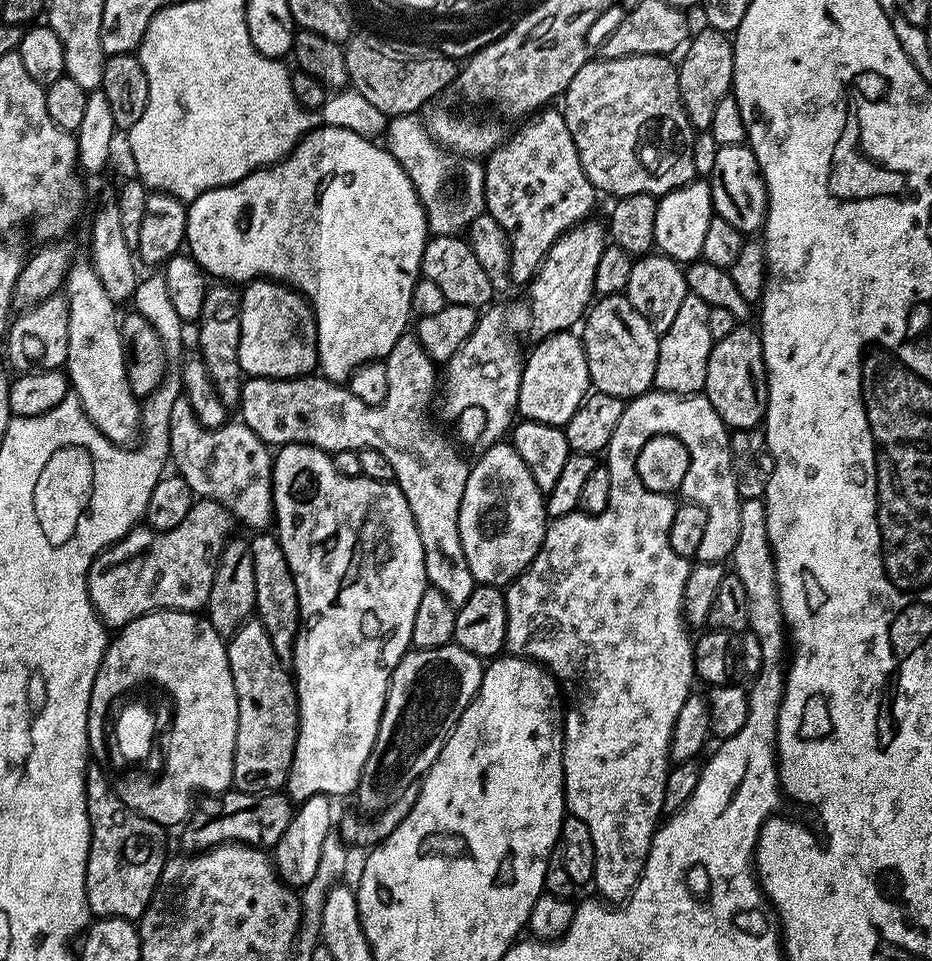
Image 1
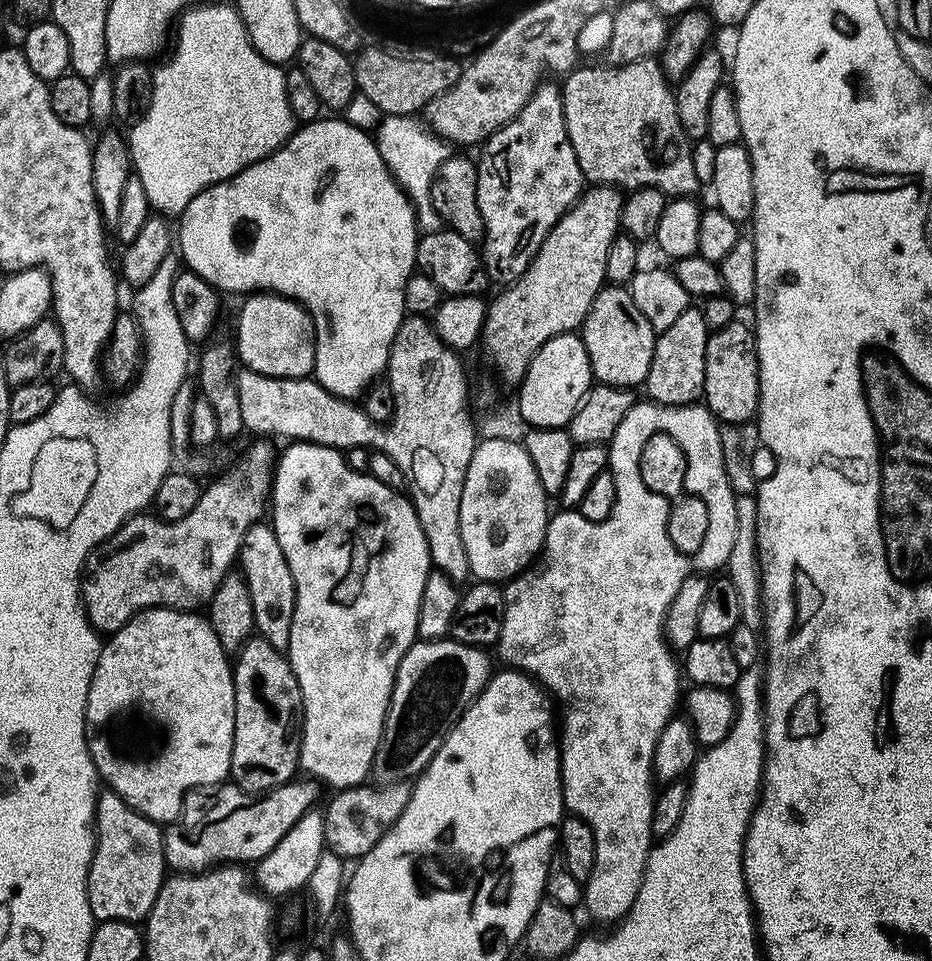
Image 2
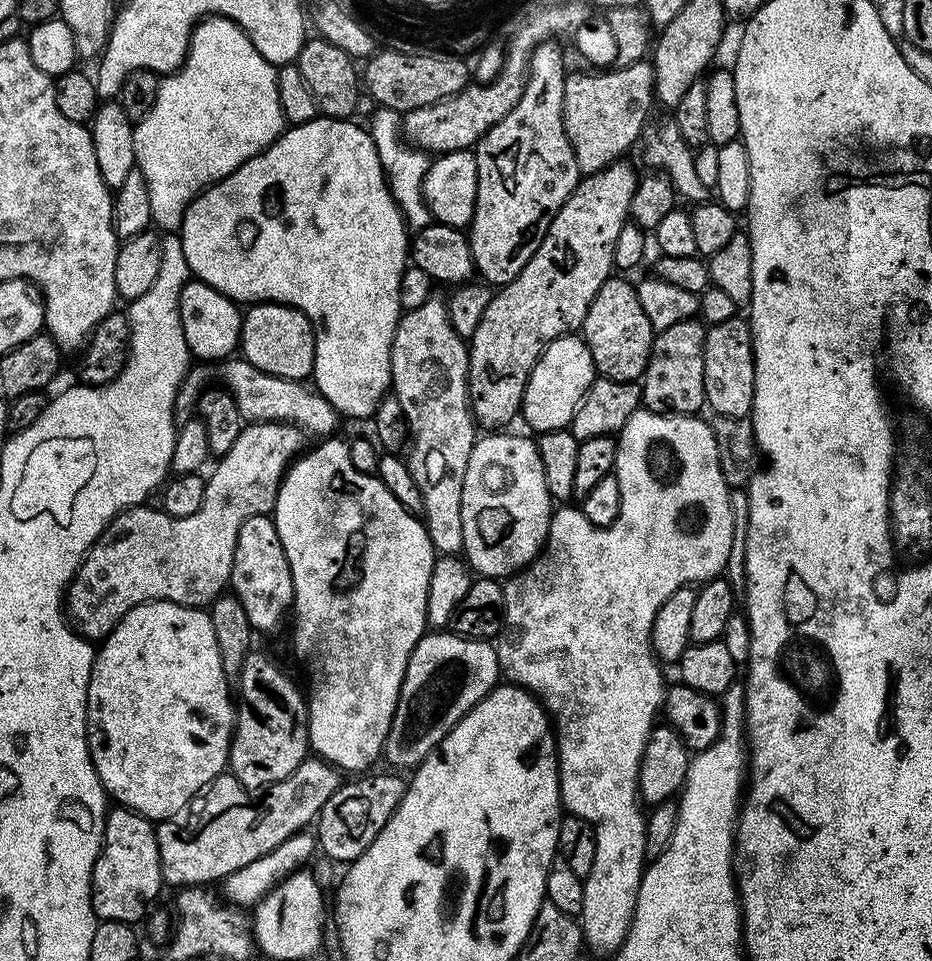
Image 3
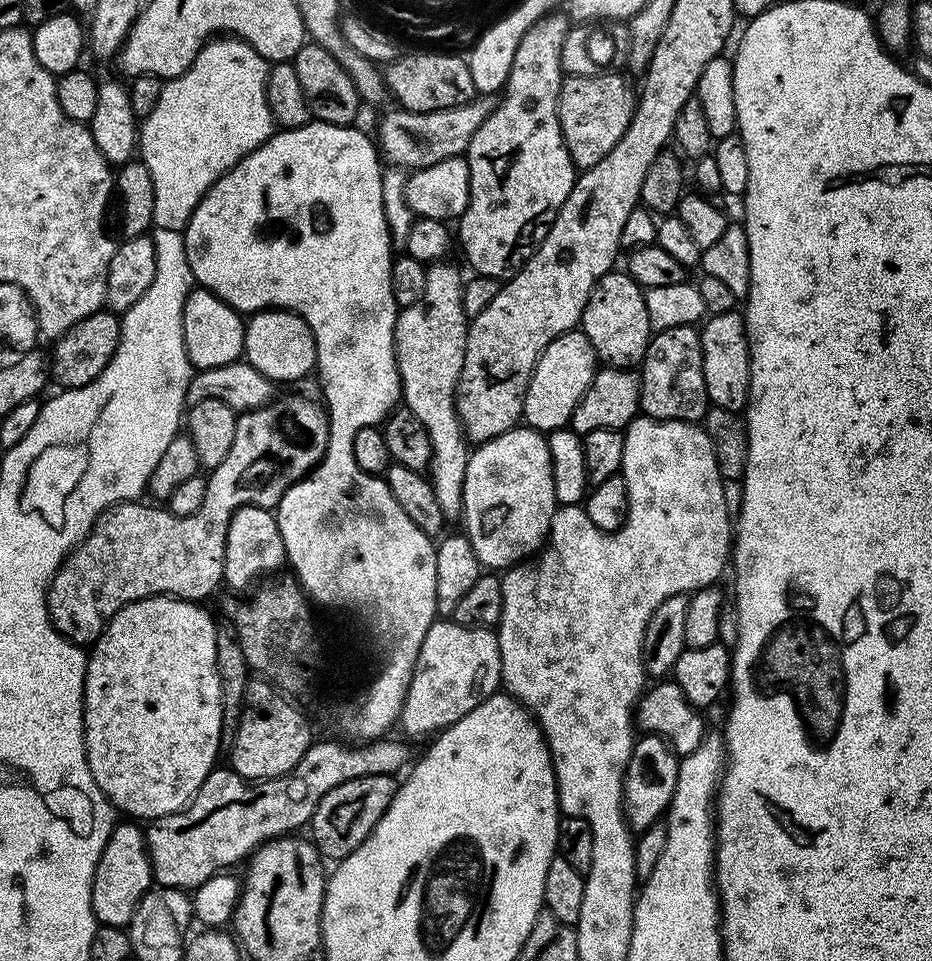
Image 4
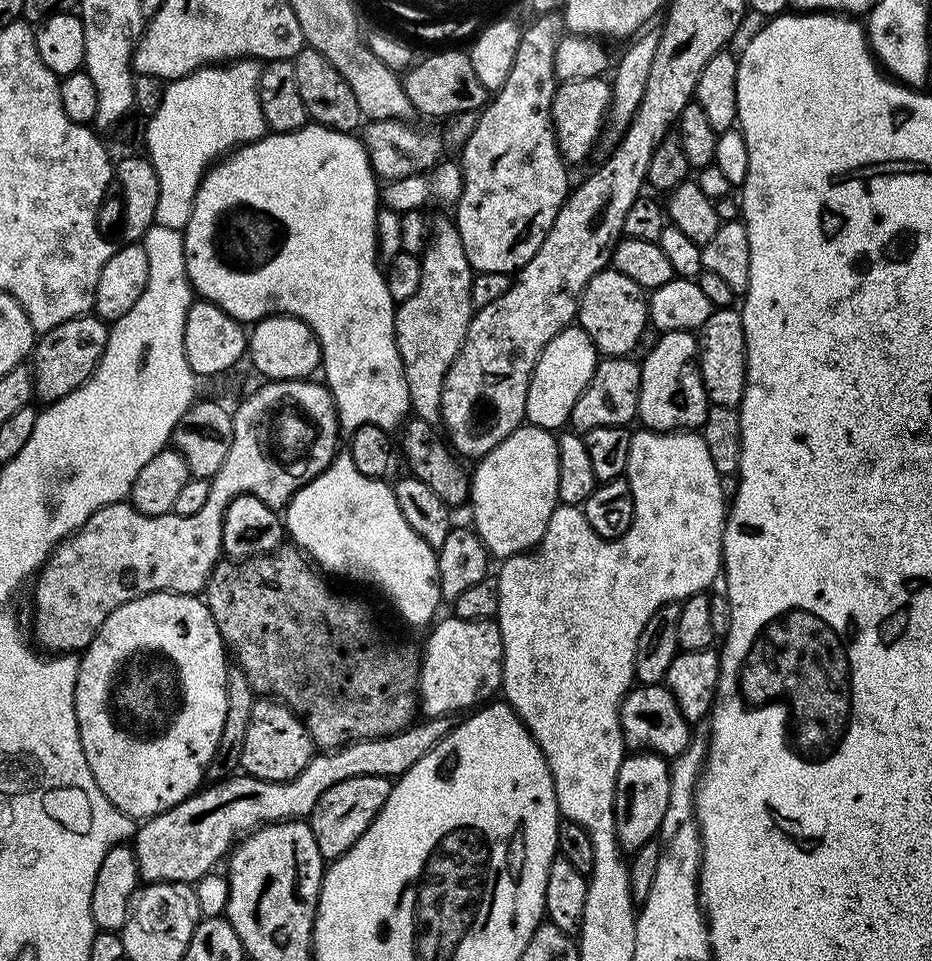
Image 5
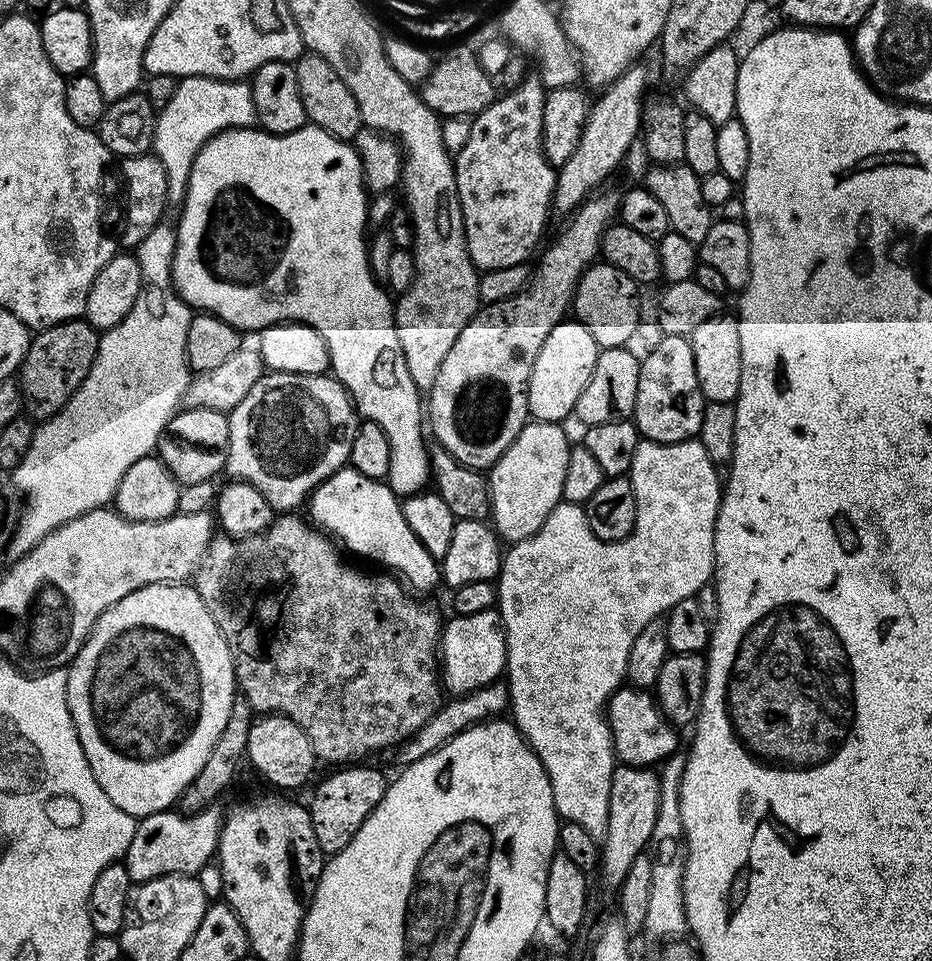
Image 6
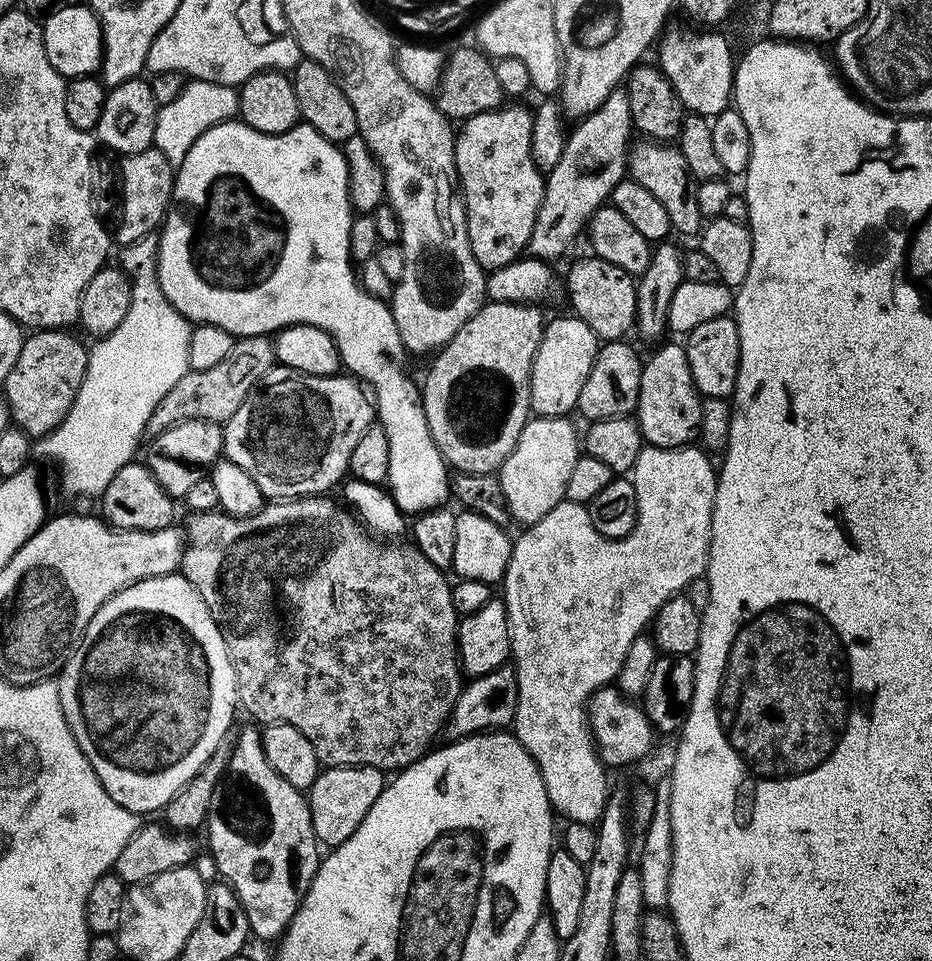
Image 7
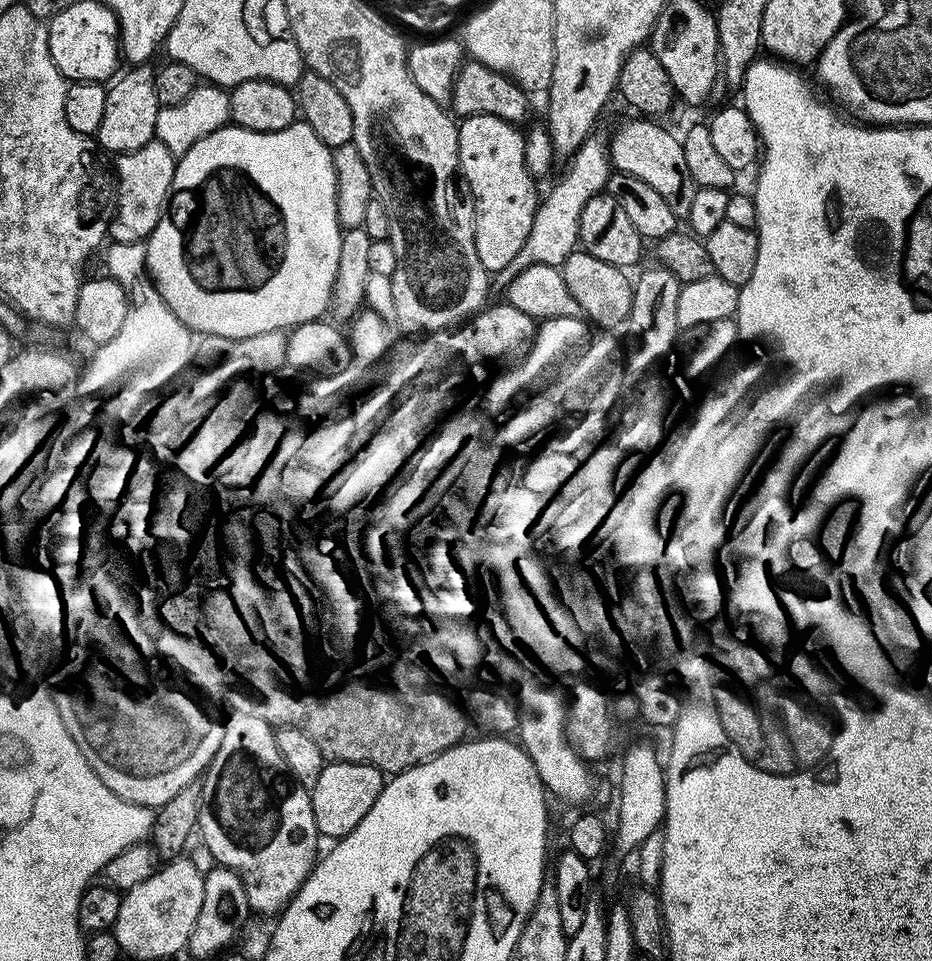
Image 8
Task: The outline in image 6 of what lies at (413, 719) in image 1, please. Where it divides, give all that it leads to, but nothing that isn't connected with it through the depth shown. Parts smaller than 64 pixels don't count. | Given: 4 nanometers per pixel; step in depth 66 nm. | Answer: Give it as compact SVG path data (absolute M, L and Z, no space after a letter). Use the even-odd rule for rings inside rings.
M496 608L482 610L482 614L451 617L452 621L443 625L440 634L439 663L442 665L442 684L445 689L452 691L453 697L459 698L469 692L478 690L487 684L495 684L505 675L508 666L506 654L506 634L504 633L504 619L501 618Z

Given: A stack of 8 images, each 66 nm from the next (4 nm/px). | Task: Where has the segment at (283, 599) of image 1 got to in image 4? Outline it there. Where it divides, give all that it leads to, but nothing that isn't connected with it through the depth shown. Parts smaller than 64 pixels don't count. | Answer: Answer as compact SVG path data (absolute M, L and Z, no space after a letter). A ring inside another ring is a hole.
M253 504L239 508L230 518L230 526L226 530L223 583L229 584L236 592L244 592L248 587L251 589L257 582L276 574L271 572L278 571L285 564L284 543L275 511Z

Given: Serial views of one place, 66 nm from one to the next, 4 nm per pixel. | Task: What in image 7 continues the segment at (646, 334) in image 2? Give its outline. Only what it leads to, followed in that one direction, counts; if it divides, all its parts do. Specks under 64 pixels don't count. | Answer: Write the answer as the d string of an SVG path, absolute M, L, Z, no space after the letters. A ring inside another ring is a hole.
M595 254L587 255L574 261L568 268L568 300L572 303L571 311L579 320L586 322L586 326L590 326L590 330L594 330L601 341L623 340L629 335L628 331L633 331L636 323L637 281L626 270L622 270L622 266L614 266L614 262L606 262Z

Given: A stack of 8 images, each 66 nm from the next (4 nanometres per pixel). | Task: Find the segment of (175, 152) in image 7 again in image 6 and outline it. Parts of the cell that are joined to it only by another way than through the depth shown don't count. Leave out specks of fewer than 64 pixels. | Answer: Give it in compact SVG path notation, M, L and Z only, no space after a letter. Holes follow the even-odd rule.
M186 76L177 83L174 98L159 109L155 117L154 155L166 166L168 203L180 206L188 189L188 179L198 150L212 136L229 128L251 128L256 111L251 87L244 80L215 80L205 76Z

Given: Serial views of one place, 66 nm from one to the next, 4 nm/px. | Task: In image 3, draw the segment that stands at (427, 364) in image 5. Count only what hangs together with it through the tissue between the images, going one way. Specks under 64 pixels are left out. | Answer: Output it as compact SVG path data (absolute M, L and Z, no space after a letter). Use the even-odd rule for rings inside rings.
M443 299L427 300L418 306L418 310L410 310L401 315L390 350L390 366L390 388L398 402L402 402L402 414L406 414L408 423L410 443L406 448L406 459L410 474L414 474L414 482L422 494L424 528L437 553L459 553L464 546L462 482L466 482L466 466L478 439L478 425L468 403L468 346L465 337L454 330L448 305Z

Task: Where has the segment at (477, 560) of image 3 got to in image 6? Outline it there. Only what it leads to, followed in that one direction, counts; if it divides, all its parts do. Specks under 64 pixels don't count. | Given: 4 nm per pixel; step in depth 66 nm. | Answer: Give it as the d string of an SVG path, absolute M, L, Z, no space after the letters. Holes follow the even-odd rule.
M537 420L524 425L514 442L487 473L488 493L492 499L490 524L507 542L530 538L562 500L562 481L570 441L560 424Z

